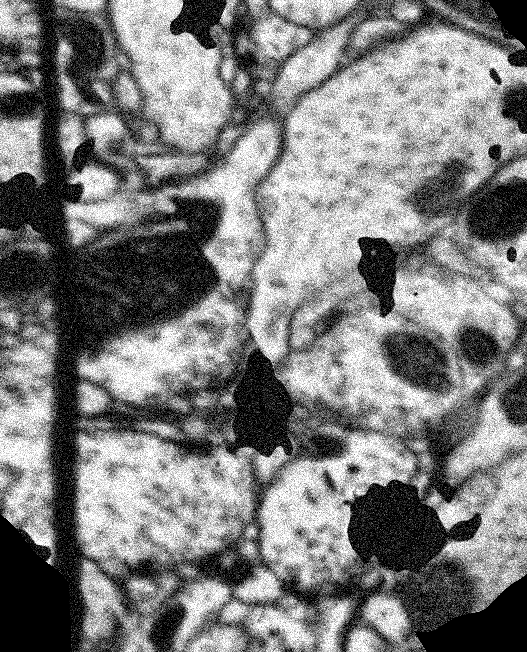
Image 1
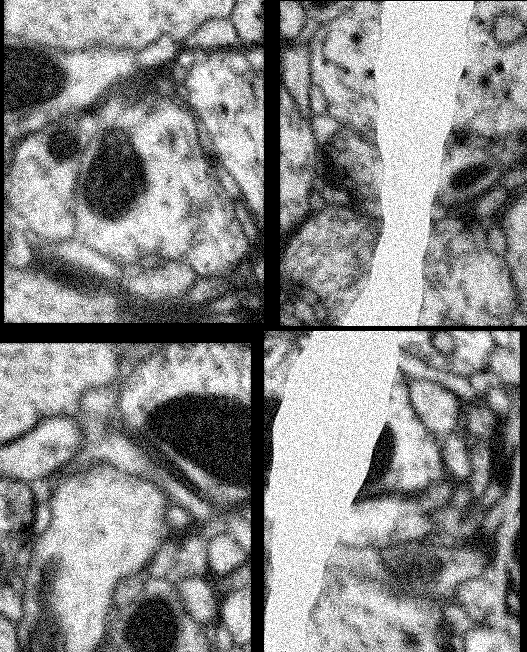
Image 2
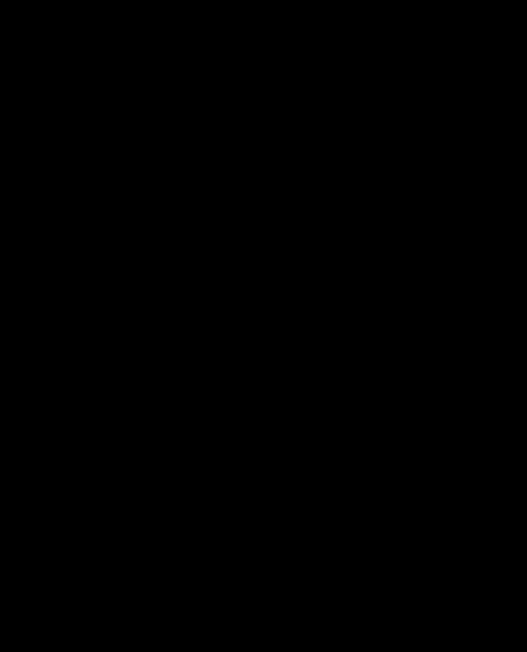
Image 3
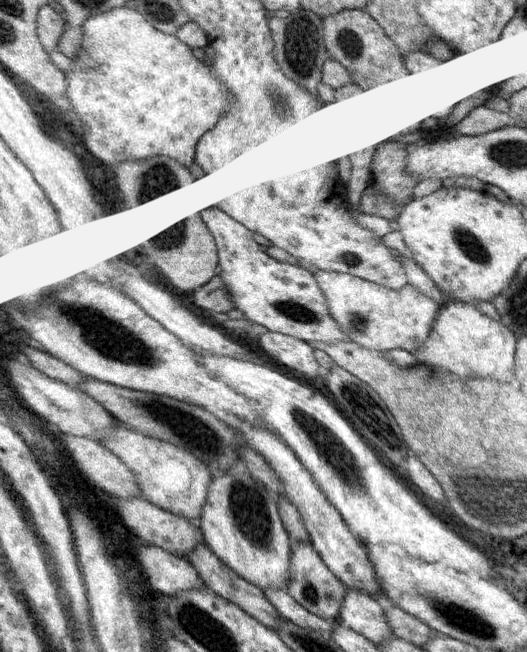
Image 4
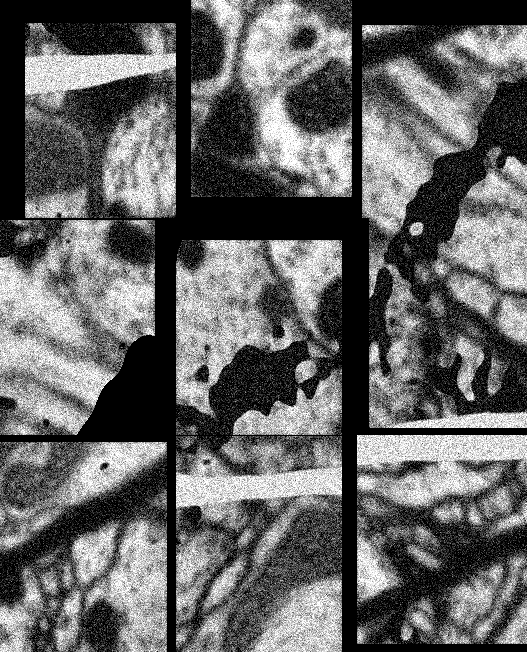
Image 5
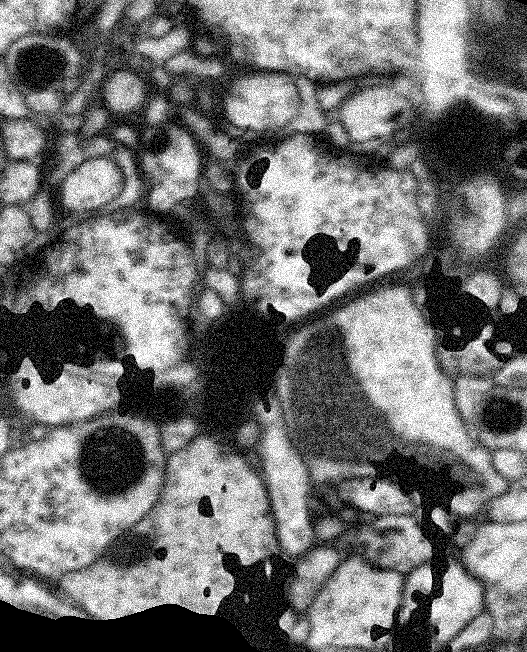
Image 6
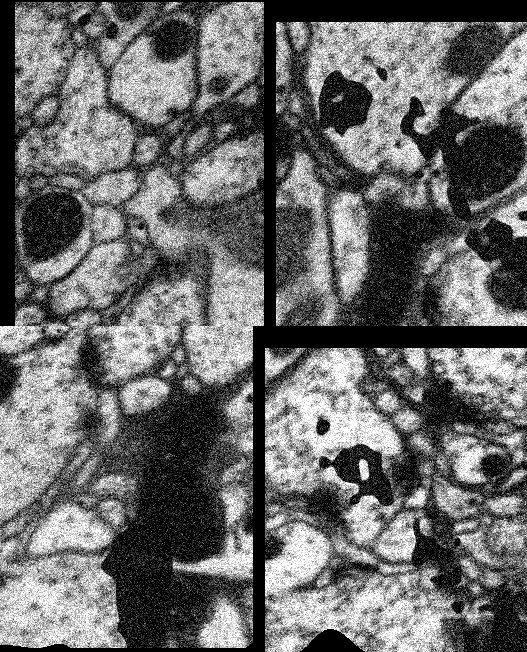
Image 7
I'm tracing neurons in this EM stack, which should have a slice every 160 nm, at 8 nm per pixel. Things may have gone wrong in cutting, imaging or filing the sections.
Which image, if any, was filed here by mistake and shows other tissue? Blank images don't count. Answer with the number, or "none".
4

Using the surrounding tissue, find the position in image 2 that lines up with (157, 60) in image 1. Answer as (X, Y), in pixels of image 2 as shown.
(88, 576)

